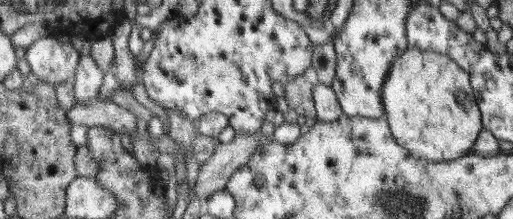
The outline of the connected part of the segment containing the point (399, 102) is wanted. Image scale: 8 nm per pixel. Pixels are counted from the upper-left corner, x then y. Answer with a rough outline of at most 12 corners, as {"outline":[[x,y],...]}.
{"outline":[[410,48],[383,96],[396,141],[458,160],[483,133],[469,75]]}

